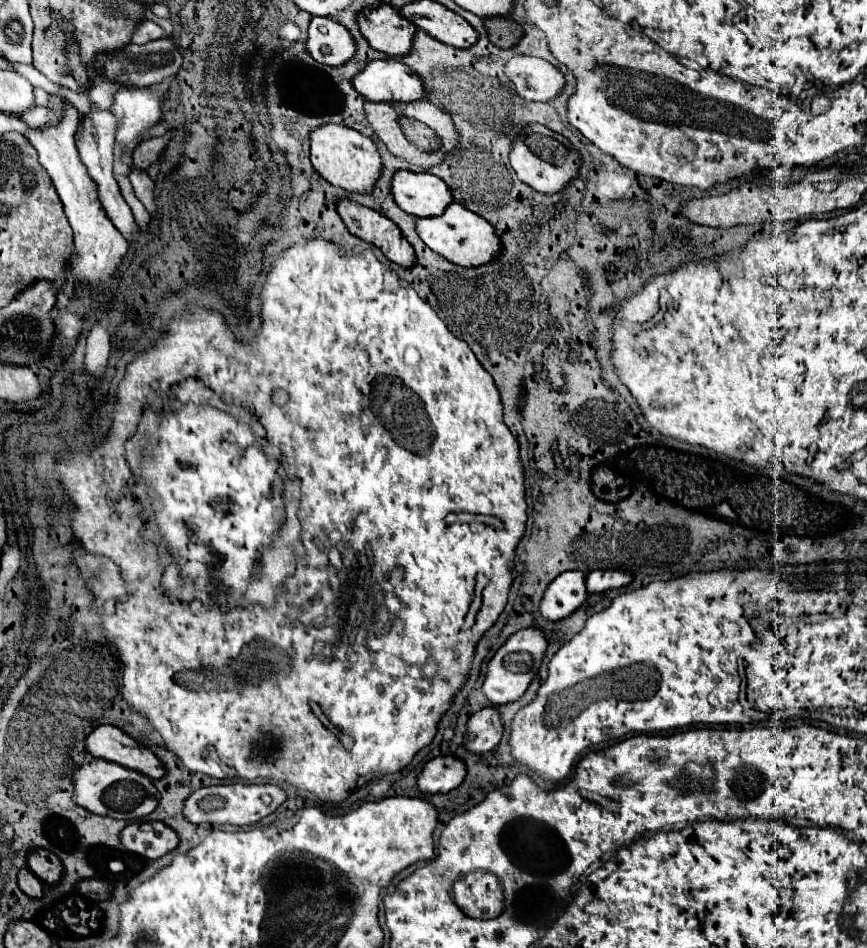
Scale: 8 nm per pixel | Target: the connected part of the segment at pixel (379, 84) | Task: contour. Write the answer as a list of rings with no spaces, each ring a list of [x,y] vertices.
[[[393,58],[369,60],[365,68],[353,76],[353,88],[361,96],[367,94],[363,98],[373,102],[413,102],[423,98],[421,78]]]

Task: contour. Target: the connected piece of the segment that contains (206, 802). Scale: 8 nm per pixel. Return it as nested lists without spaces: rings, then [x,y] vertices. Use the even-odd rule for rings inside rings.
[[[225,784],[225,786],[205,786],[195,790],[183,806],[183,818],[193,824],[233,824],[233,826],[247,826],[255,824],[267,814],[271,814],[279,804],[283,804],[287,794],[273,784]],[[263,796],[271,798],[271,804],[263,802]]]

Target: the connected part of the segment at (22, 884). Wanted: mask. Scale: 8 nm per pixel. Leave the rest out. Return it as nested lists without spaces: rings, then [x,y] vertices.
[[[21,868],[21,870],[17,872],[17,884],[19,884],[19,888],[21,888],[27,896],[31,896],[31,898],[41,898],[41,894],[43,894],[43,884],[41,884],[41,880],[39,880],[29,868]]]

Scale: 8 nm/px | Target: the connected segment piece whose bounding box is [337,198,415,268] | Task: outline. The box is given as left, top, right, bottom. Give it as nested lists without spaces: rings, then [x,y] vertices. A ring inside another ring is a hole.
[[[349,198],[337,200],[337,212],[353,236],[381,248],[381,252],[391,262],[405,268],[409,268],[415,262],[411,244],[401,236],[397,224],[393,224],[387,216],[381,216],[379,212],[361,206]]]

